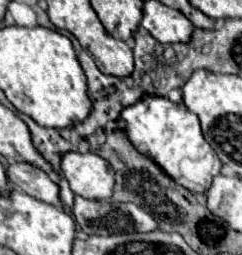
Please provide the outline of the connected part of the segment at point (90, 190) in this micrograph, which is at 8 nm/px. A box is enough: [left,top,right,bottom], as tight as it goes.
[60,152,114,200]

